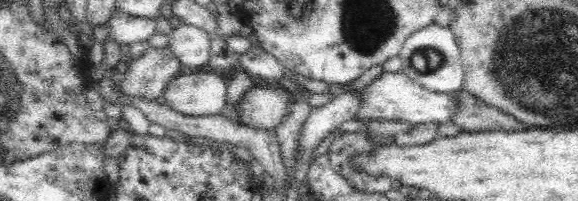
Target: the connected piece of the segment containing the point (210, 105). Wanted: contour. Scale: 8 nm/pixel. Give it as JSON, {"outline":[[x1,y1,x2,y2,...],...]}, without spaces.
{"outline":[[195,70,191,74,183,76,176,75,166,85,163,90,166,105,176,110,176,112,184,113,188,116,212,116,222,115,228,108,226,102,226,82,218,73,208,73,202,70]]}

